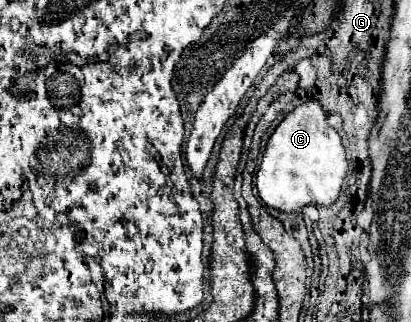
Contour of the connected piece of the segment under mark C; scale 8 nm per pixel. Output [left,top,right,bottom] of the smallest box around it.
[255,98,347,212]

